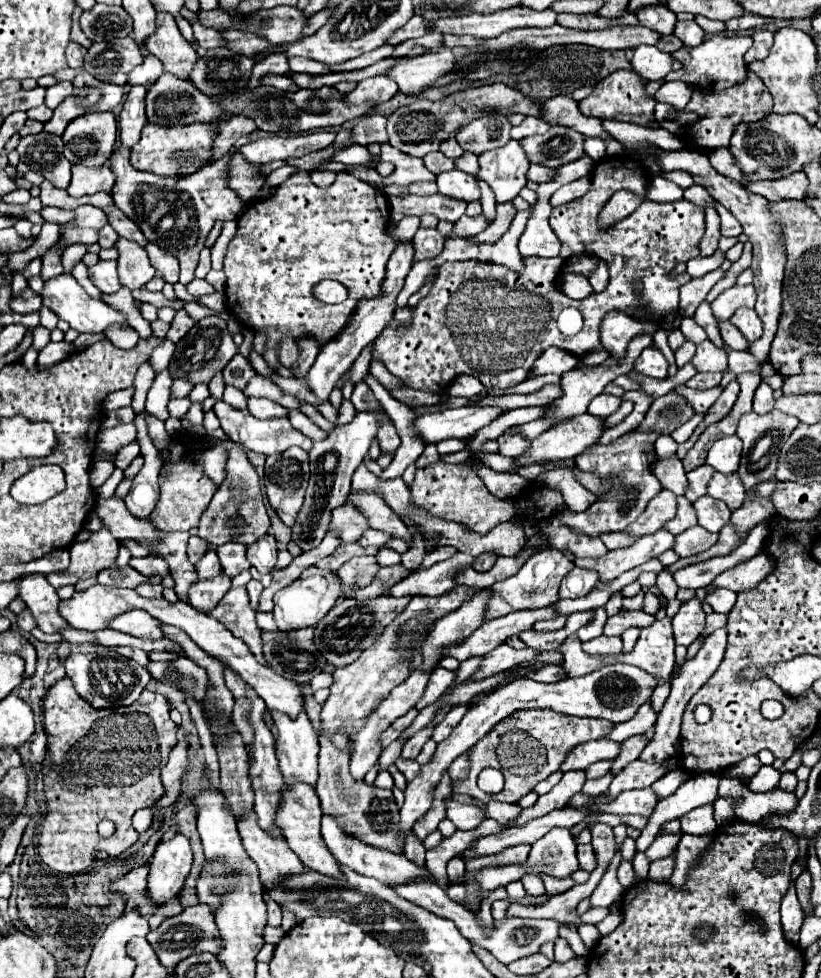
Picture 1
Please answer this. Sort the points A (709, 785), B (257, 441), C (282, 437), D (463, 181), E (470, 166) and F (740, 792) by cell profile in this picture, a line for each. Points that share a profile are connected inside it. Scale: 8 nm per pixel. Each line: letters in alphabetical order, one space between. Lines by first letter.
A
B C
D
E
F

